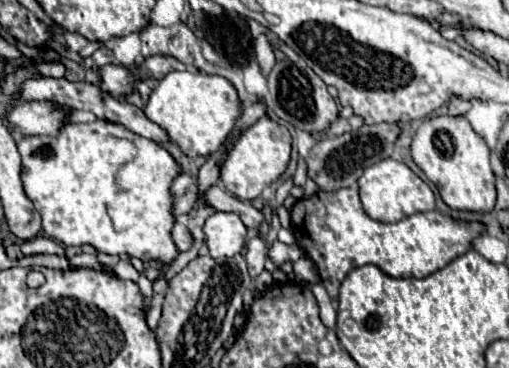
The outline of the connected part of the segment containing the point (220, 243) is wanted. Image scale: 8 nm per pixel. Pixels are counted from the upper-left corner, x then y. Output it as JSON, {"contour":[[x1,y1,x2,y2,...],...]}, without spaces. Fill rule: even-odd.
{"contour":[[213,213,205,221,205,241,209,253,217,259,233,257,245,245,247,227,235,213]]}

